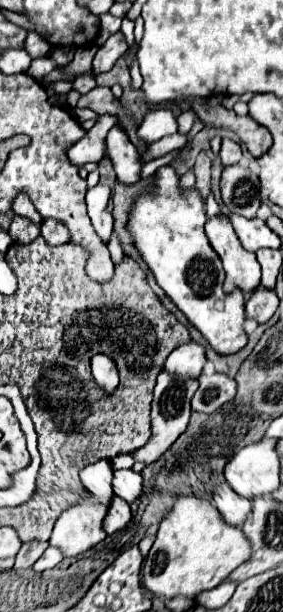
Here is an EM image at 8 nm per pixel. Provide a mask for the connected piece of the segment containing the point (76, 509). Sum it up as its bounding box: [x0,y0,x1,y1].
[50,460,114,556]

